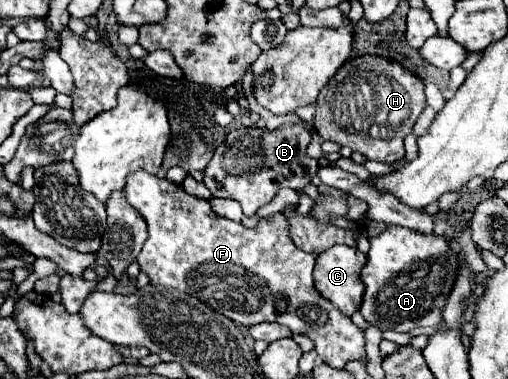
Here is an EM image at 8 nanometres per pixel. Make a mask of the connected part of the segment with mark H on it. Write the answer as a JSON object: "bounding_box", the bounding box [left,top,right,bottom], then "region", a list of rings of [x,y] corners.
{"bounding_box":[313,55,427,165],"region":[[[377,55],[355,57],[321,89],[313,127],[323,139],[363,153],[367,159],[391,165],[405,157],[403,139],[411,133],[417,117],[427,107],[423,87],[419,77],[395,61]]]}

